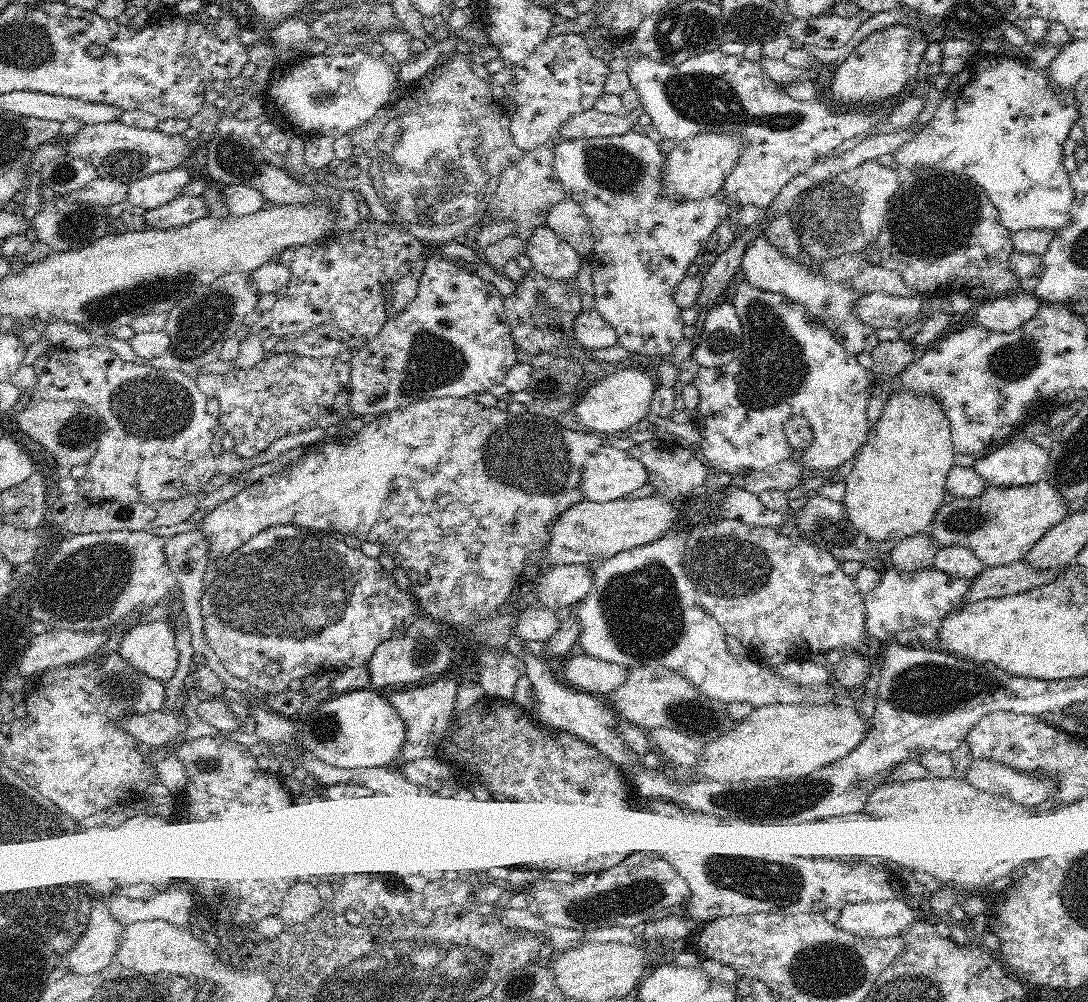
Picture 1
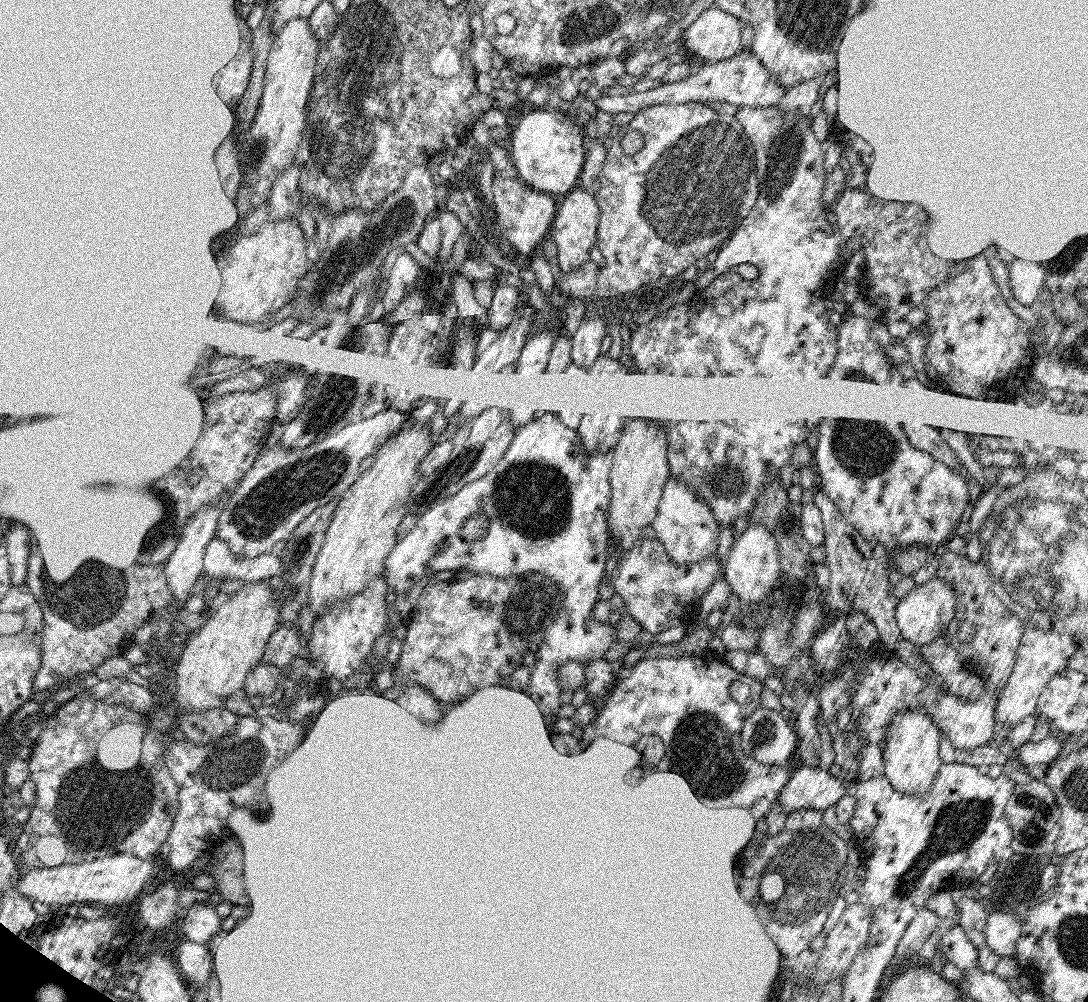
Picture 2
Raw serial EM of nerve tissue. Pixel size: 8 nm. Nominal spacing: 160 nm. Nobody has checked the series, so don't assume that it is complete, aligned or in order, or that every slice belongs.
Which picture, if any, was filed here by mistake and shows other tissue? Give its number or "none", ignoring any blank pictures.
none

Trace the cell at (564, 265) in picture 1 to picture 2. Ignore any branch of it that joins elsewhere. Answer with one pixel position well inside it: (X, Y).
(923, 615)

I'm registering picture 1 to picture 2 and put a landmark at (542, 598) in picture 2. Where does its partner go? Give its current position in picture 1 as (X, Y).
(713, 556)

